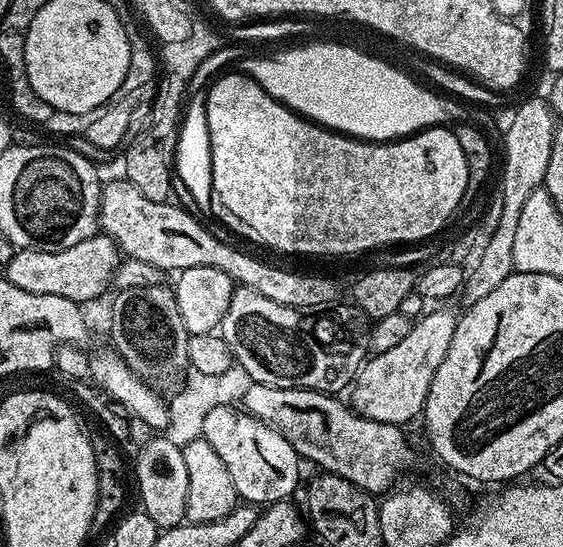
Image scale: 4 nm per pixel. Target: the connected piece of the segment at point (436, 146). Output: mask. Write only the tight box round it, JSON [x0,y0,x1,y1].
[206,71,467,256]

